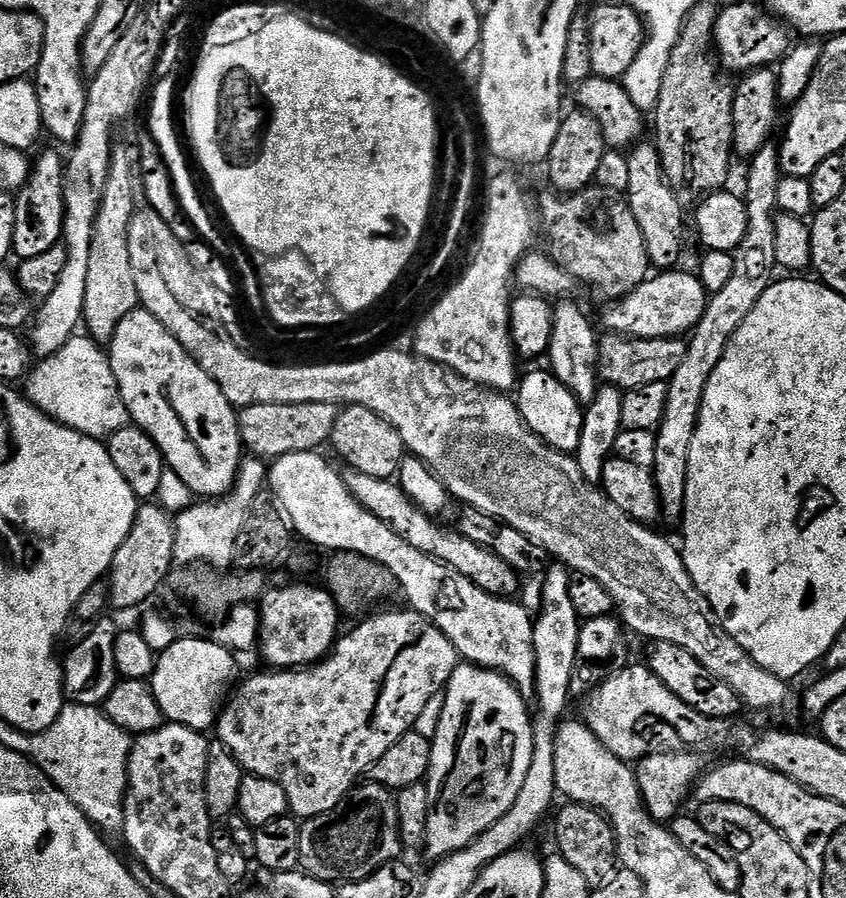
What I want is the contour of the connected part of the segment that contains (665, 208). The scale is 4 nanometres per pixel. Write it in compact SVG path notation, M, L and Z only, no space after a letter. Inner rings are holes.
M637 143L627 153L630 162L630 186L626 193L626 202L638 221L638 227L642 229L649 265L656 270L672 270L679 265L676 263L684 252L684 208L680 205L681 197L664 177L655 143L644 143Z

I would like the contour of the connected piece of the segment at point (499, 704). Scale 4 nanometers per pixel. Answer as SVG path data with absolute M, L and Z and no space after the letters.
M457 663L443 693L442 718L432 742L426 783L432 793L424 844L433 861L470 846L518 798L532 757L533 717L525 697L501 672Z

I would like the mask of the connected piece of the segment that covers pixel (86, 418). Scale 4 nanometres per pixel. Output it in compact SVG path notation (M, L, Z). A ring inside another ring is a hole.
M88 334L71 336L62 350L43 357L23 381L22 392L52 420L98 441L113 436L130 420L112 373L109 353Z

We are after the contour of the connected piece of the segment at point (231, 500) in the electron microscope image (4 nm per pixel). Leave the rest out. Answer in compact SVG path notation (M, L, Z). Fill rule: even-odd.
M246 454L241 457L239 474L231 492L225 497L214 500L194 502L186 510L175 515L174 560L179 567L190 564L210 564L221 572L229 571L233 567L234 546L237 535L241 533L242 526L251 511L254 498L265 491L269 474L267 463L258 456Z

